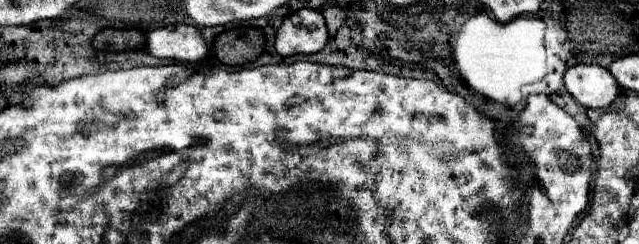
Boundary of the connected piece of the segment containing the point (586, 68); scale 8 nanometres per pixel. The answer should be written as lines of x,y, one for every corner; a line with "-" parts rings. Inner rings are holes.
576,64
564,74
566,90
586,108
606,108
618,96
616,78
598,64

